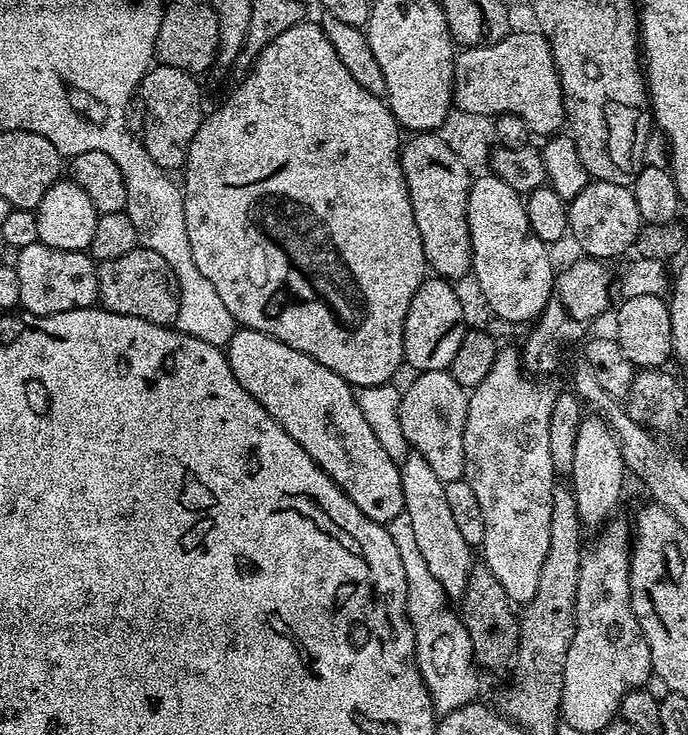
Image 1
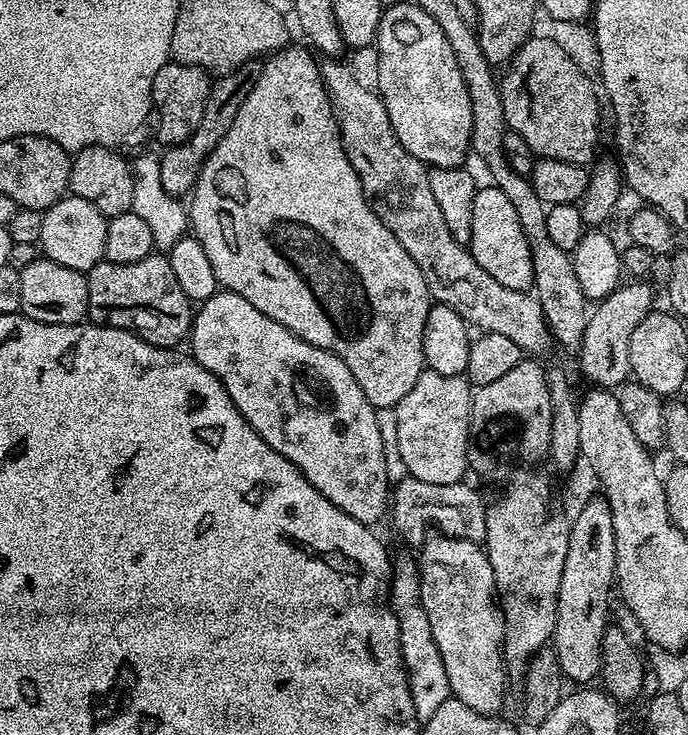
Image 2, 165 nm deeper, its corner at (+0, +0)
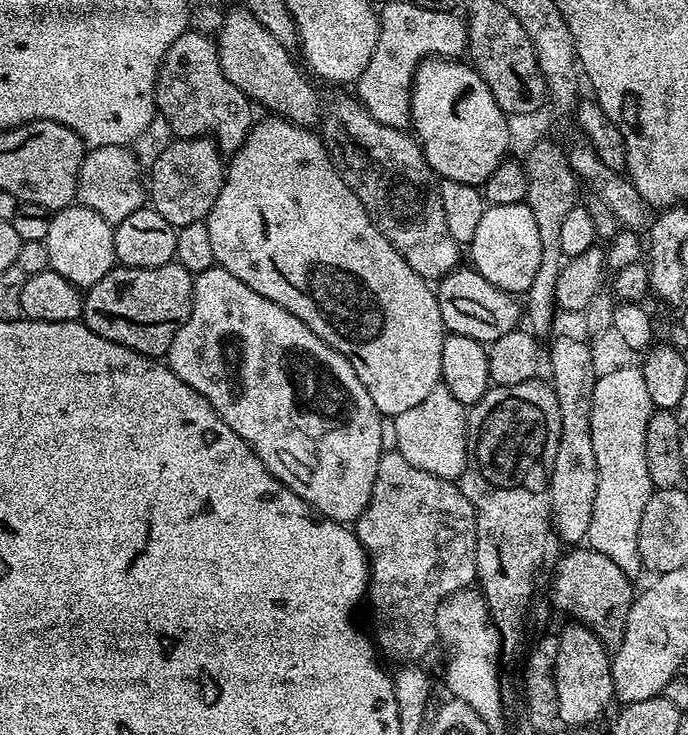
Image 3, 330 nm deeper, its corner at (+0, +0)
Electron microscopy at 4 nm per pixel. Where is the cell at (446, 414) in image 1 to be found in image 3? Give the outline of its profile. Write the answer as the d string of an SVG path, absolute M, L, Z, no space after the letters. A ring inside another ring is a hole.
M438 386L430 390L423 402L394 419L396 451L410 462L410 466L418 466L418 470L426 470L426 474L434 474L443 480L459 481L468 453L468 414L466 406L458 402L448 388Z

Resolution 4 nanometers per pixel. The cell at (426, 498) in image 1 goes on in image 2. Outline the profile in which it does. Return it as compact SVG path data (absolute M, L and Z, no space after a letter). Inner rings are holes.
M443 534L429 535L421 545L422 552L418 555L418 571L420 573L420 601L426 616L429 619L430 630L433 631L434 642L438 645L440 656L442 656L443 666L446 669L446 676L450 680L452 696L460 700L464 705L470 706L472 710L484 715L495 715L504 700L504 690L508 686L506 669L503 665L503 642L504 642L504 617L502 616L498 598L496 595L496 579L494 578L493 567L489 562L487 551L477 542L466 539L454 539L452 536Z

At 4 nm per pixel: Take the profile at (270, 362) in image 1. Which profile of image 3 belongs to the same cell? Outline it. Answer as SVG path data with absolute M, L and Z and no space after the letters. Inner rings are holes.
M213 266L204 272L195 273L192 282L190 318L181 326L178 334L174 334L174 342L170 342L166 363L175 376L186 382L186 386L190 386L198 394L202 394L206 402L210 402L210 406L222 417L226 426L234 430L234 434L241 436L252 447L254 454L262 462L262 466L266 466L268 473L290 490L294 490L294 494L298 494L298 498L302 498L313 513L319 514L325 520L335 520L336 523L345 526L351 525L363 514L372 497L374 478L378 474L378 462L385 453L382 446L381 414L374 406L366 386L362 386L358 374L354 374L354 366L350 366L350 362L341 352L322 342L322 338L318 338L318 334L314 334L310 326L294 318L290 310L282 310L282 306L270 302L270 298L254 294L254 290L246 286L246 282L238 282L234 274L230 274L222 267Z

